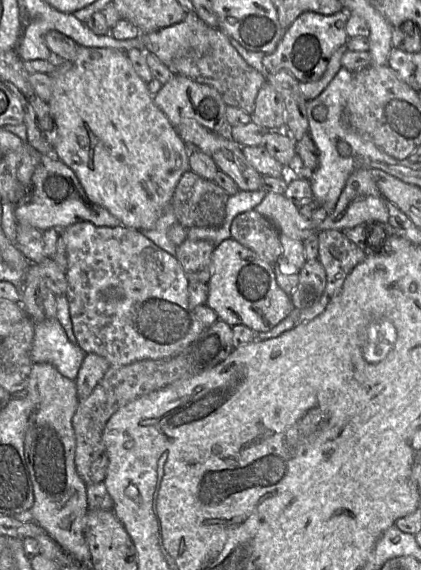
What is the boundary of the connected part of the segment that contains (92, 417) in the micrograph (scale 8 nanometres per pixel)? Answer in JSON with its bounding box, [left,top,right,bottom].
[72,319,232,485]

